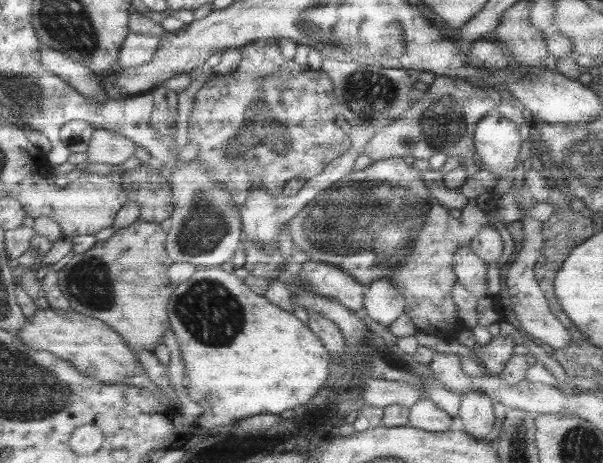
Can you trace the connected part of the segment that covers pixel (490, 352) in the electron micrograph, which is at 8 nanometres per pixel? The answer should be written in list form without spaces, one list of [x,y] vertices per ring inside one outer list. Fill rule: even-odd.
[[[492,337],[492,341],[488,345],[476,347],[474,345],[474,355],[482,361],[482,365],[486,367],[486,371],[492,377],[498,377],[502,373],[502,369],[506,367],[508,359],[514,355],[512,353],[514,343],[508,337]]]

